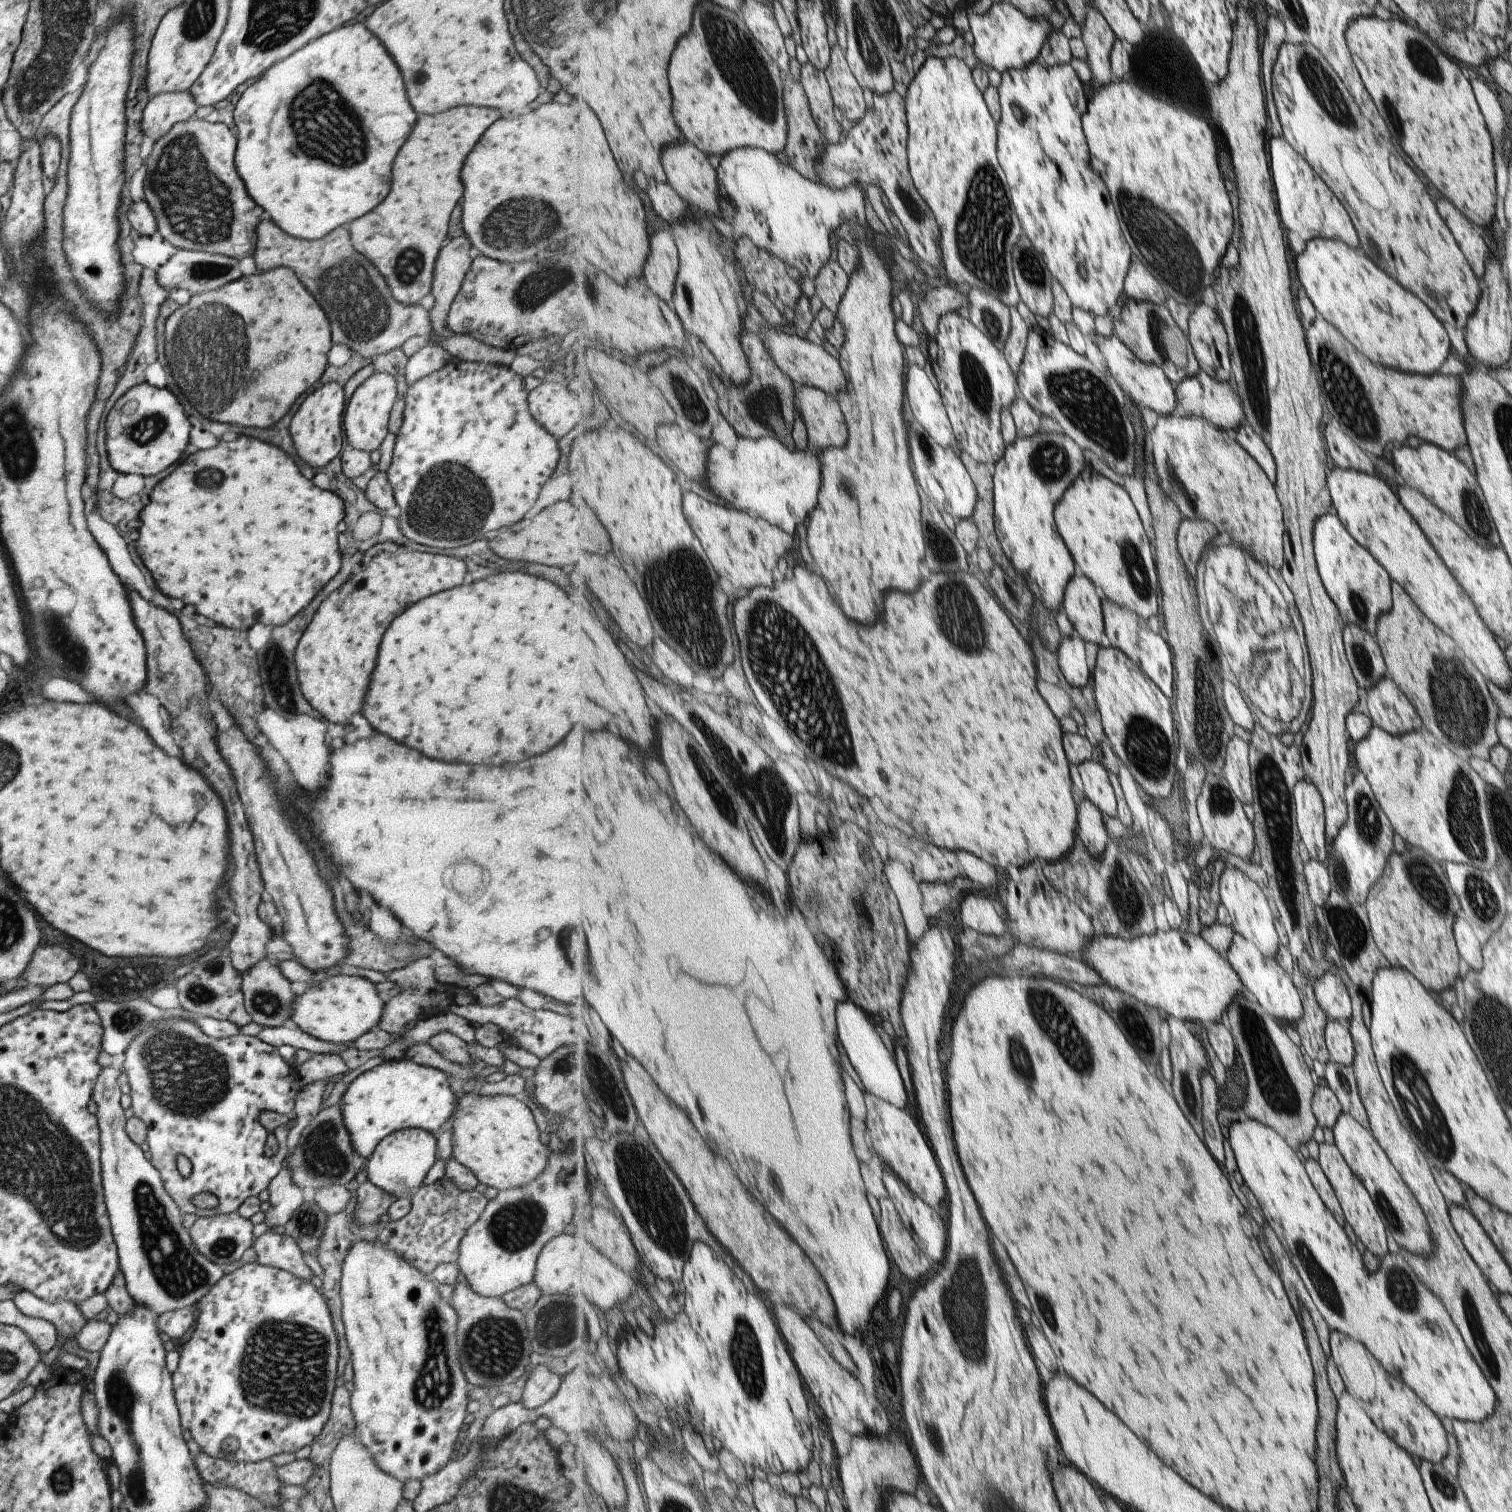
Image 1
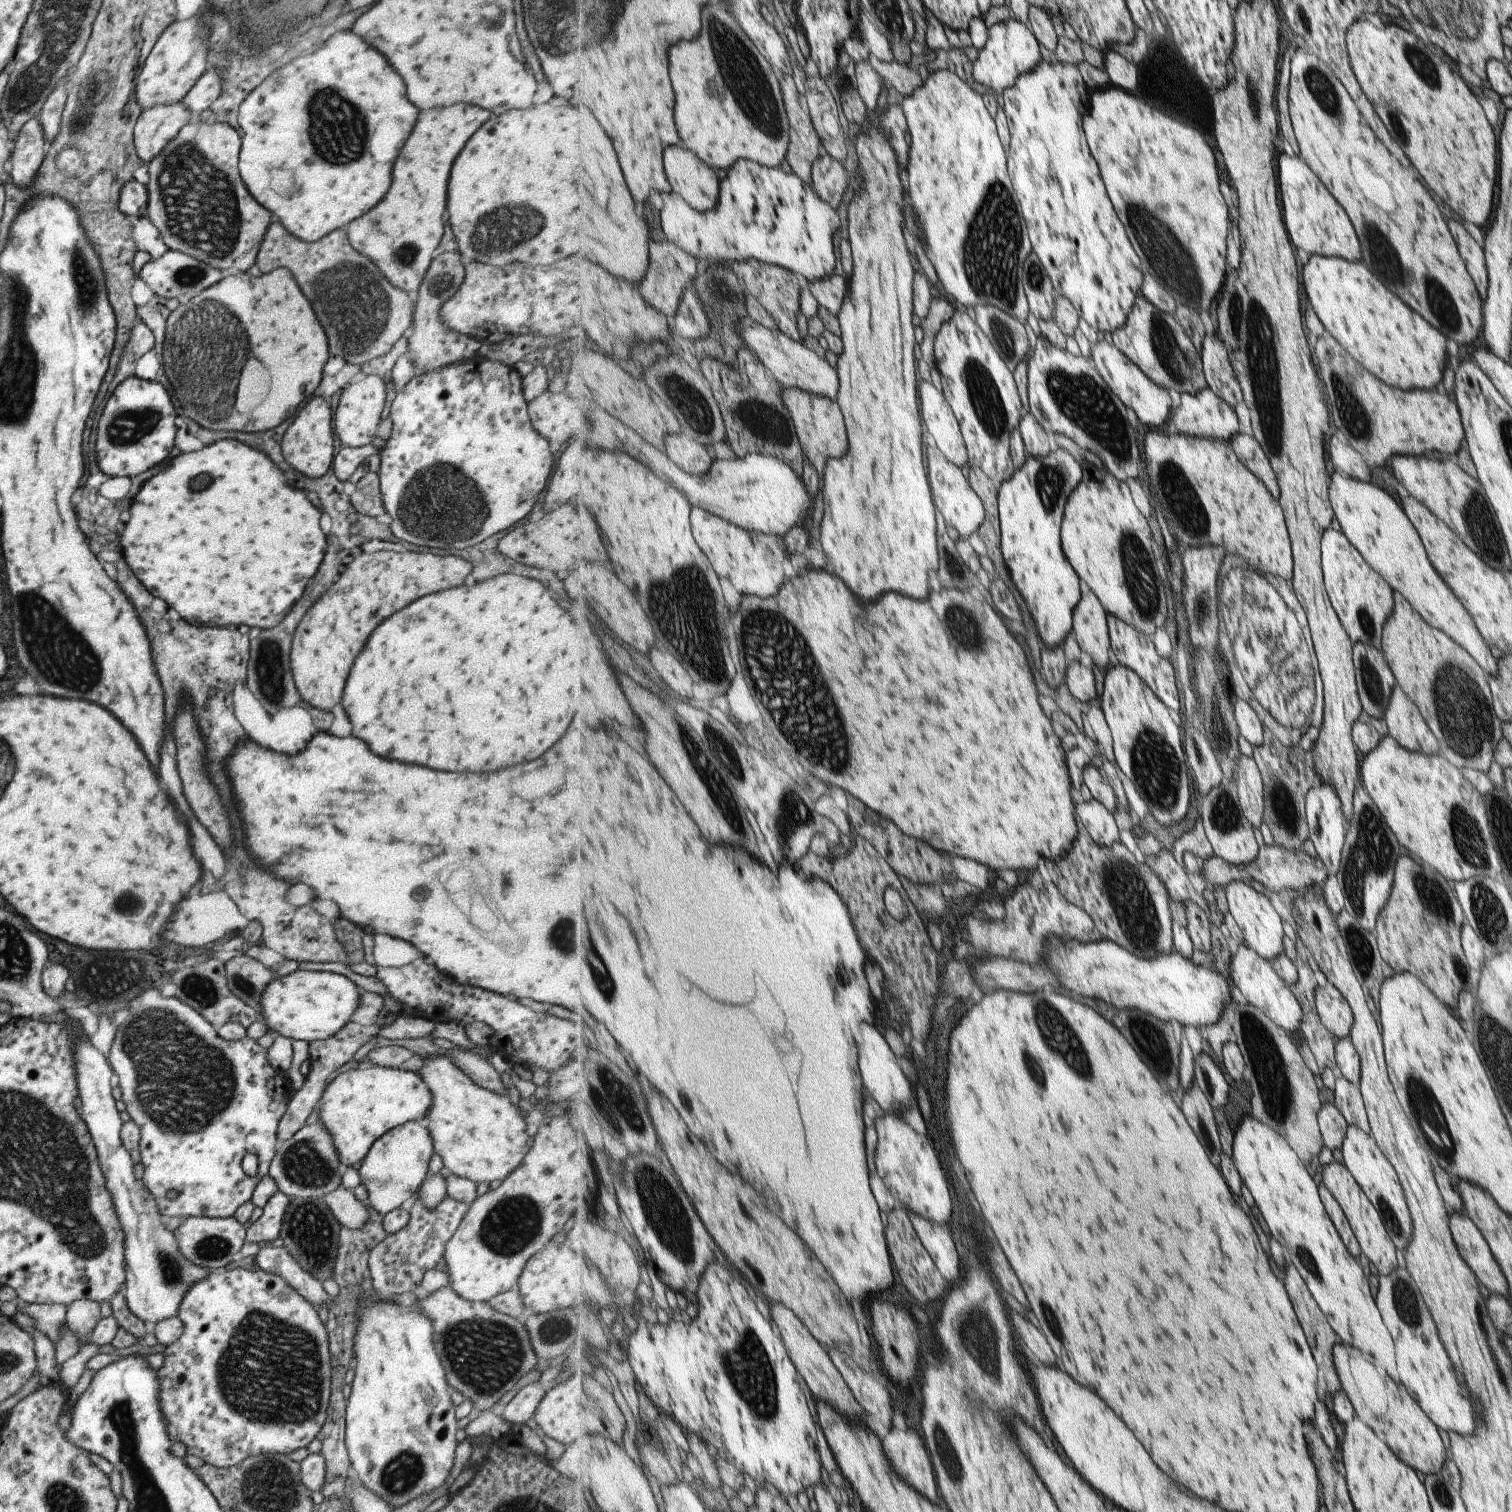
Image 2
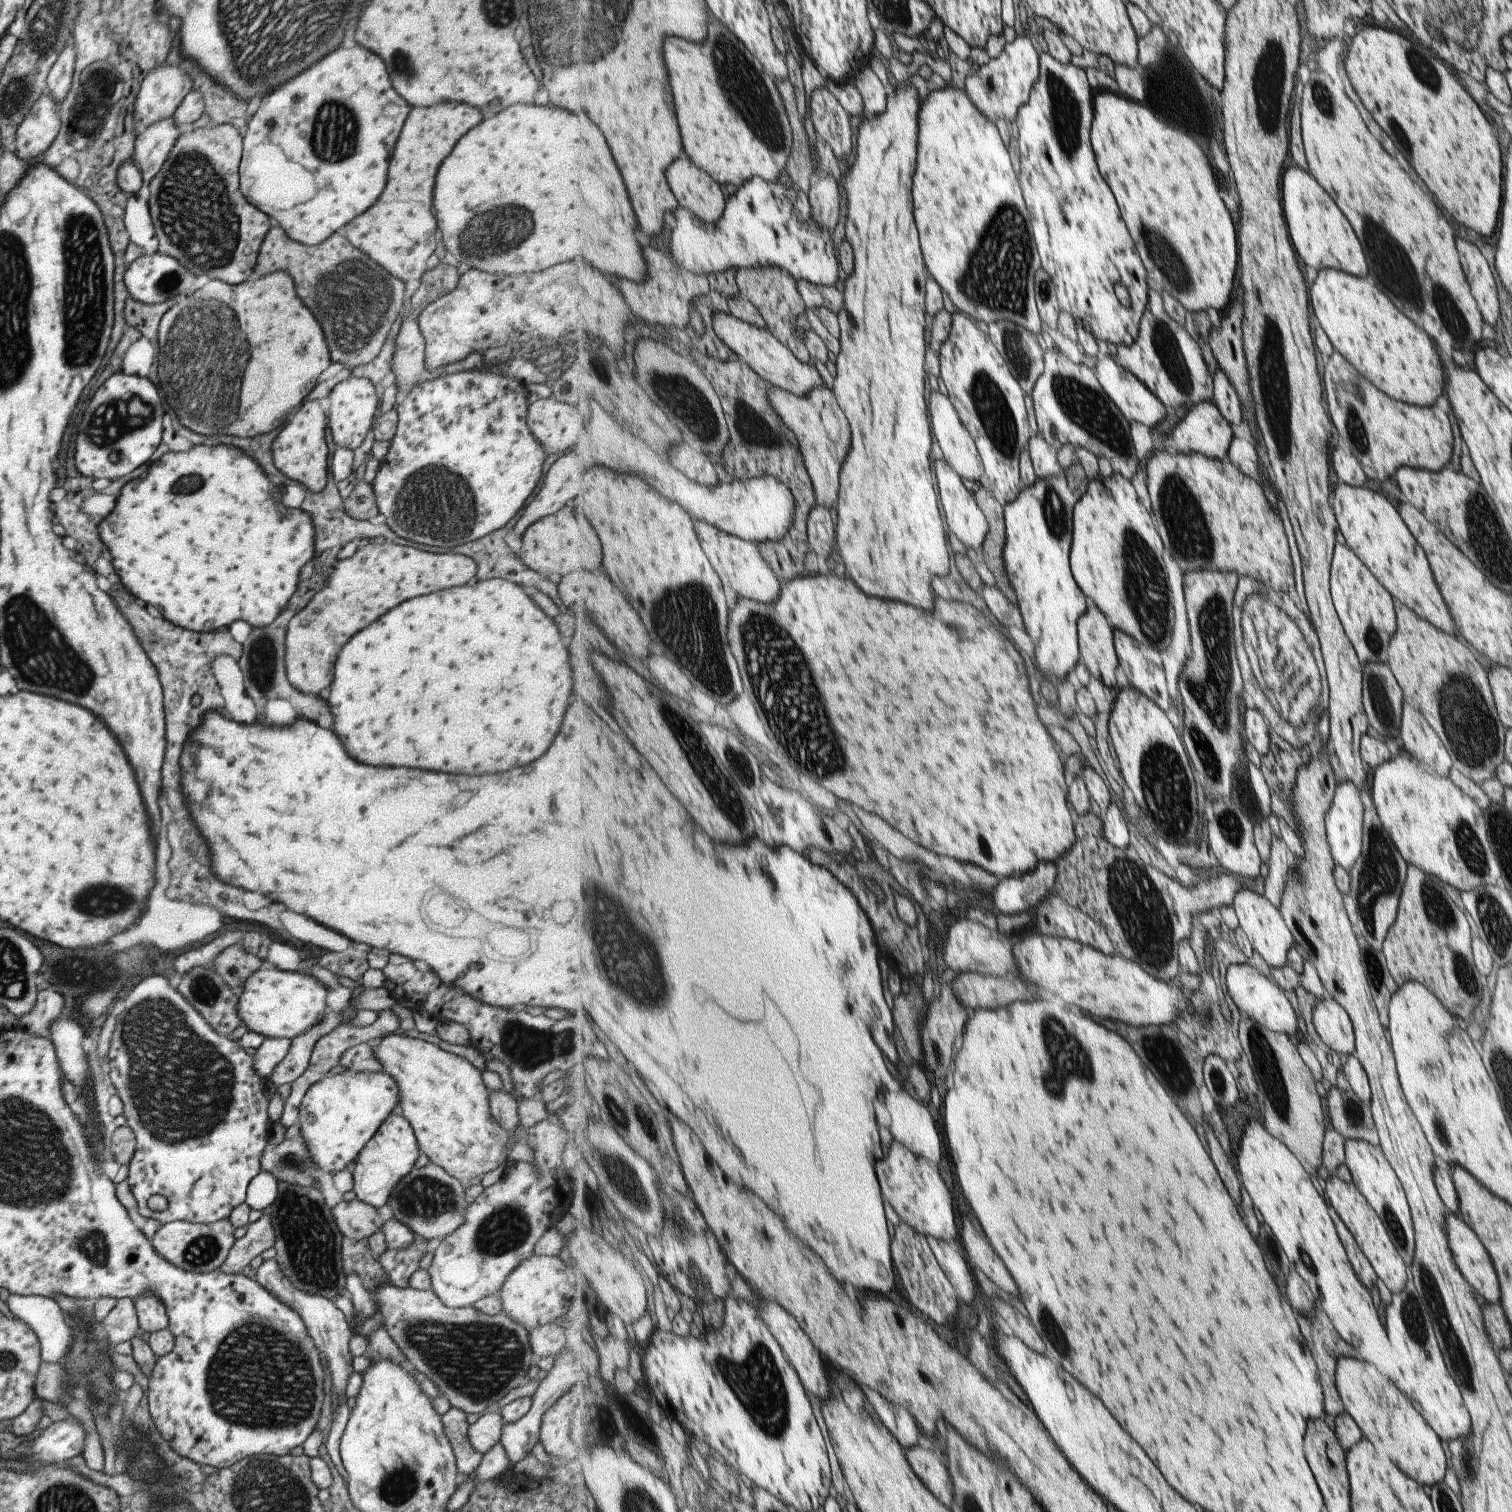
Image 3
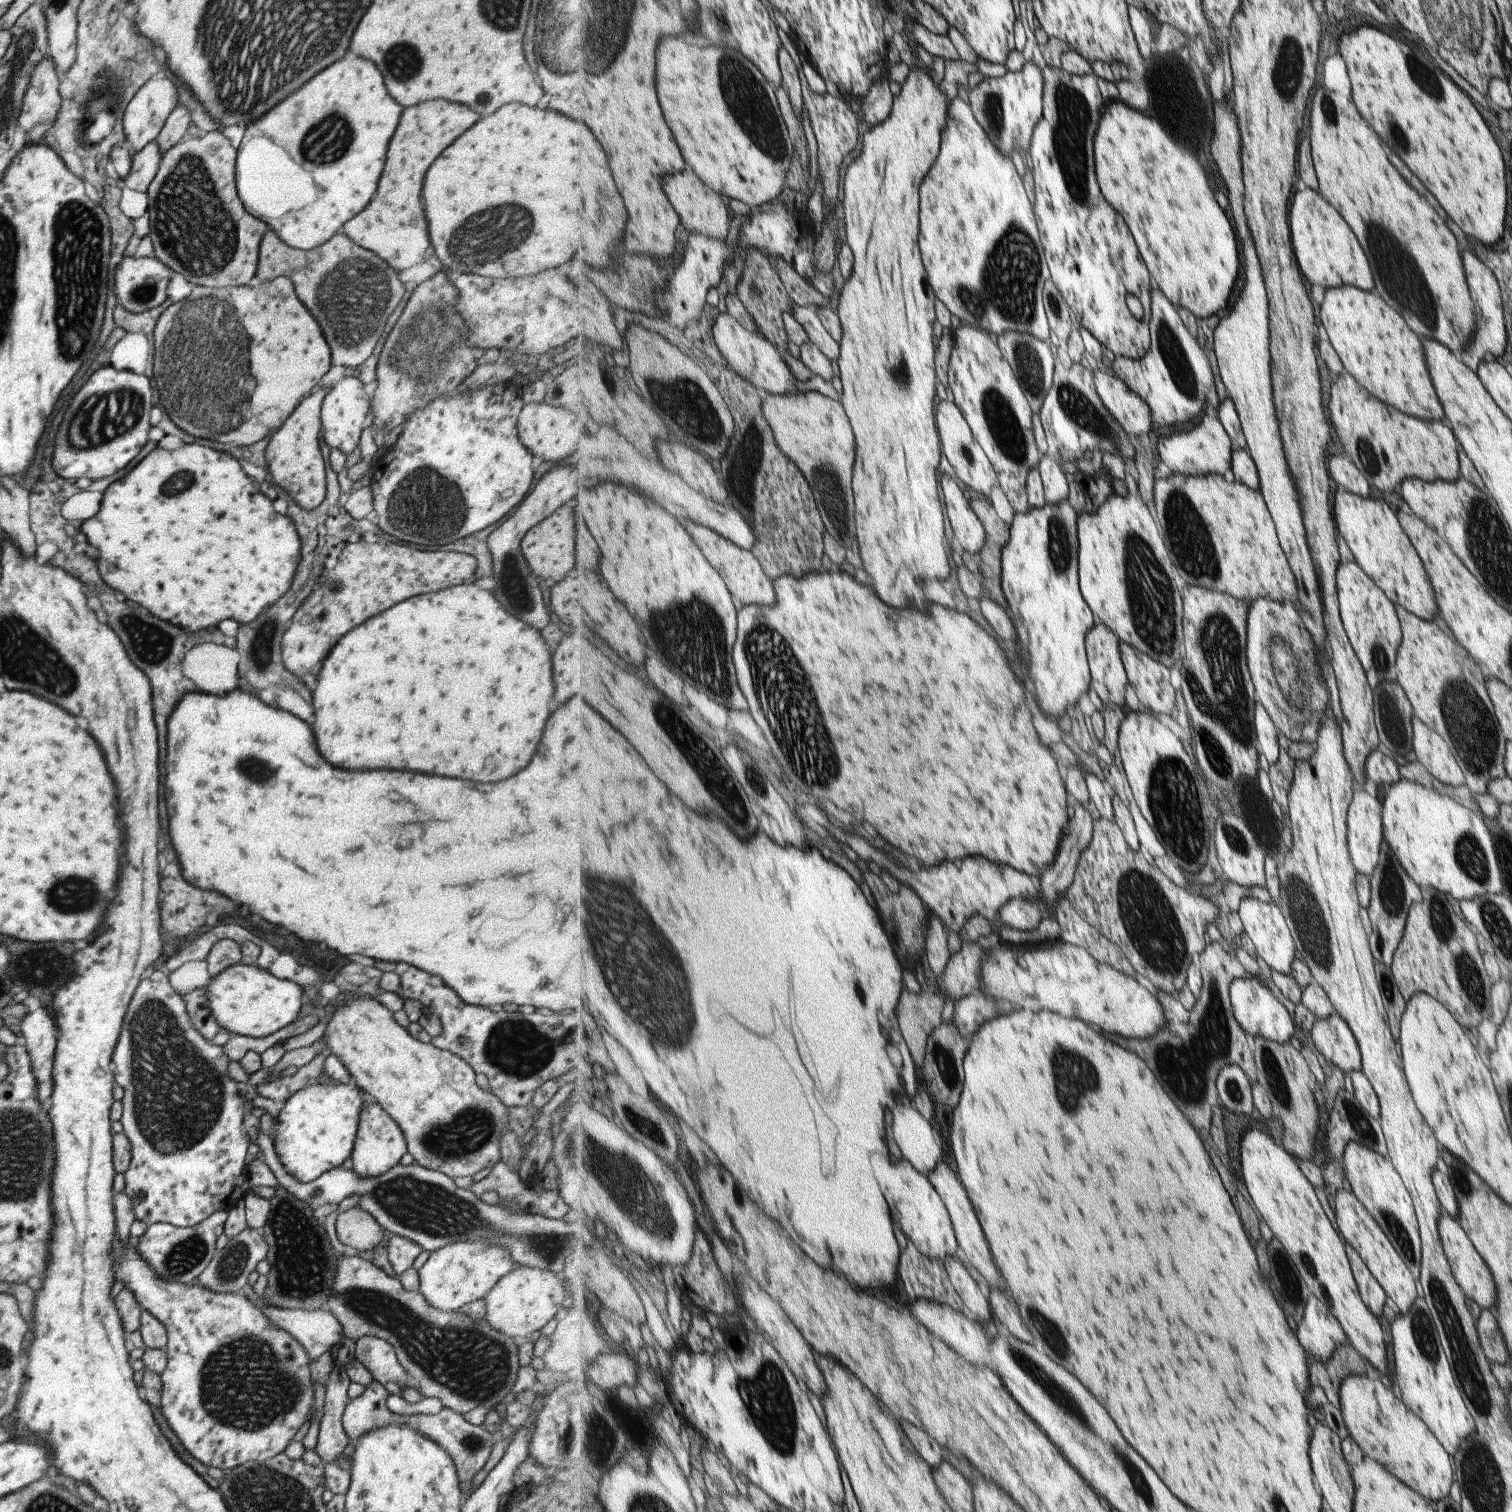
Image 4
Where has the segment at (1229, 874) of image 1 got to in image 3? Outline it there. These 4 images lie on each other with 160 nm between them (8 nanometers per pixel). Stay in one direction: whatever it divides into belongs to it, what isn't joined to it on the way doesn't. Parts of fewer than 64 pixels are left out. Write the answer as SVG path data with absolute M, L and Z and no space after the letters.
M1240 888L1236 894L1233 907L1238 916L1239 927L1245 933L1252 949L1260 954L1267 966L1284 967L1287 951L1294 947L1294 940L1283 922L1279 909L1275 908L1263 895L1258 895L1244 888Z

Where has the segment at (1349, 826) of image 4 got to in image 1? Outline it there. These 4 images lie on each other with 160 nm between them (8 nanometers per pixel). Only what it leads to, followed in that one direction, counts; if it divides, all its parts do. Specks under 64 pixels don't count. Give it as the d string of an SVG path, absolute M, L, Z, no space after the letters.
M1300 780L1294 784L1291 798L1300 841L1310 860L1326 864L1329 849L1326 849L1326 822L1319 791L1312 782Z

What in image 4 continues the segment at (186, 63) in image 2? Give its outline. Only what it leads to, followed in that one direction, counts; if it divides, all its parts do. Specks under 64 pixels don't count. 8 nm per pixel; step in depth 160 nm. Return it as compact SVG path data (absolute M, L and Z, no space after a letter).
M150 78L139 87L129 99L122 114L124 139L129 142L133 152L139 152L146 144L156 140L158 132L169 113L177 106L175 85L167 80Z

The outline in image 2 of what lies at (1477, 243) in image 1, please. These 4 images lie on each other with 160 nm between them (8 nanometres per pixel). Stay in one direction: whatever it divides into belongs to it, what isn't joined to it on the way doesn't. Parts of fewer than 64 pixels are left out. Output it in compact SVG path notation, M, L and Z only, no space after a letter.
M1455 218L1449 223L1451 224L1451 236L1455 240L1455 246L1465 262L1465 268L1473 281L1477 294L1482 302L1485 300L1488 278L1486 277L1486 264L1484 254L1475 240L1463 230L1461 224L1455 222Z

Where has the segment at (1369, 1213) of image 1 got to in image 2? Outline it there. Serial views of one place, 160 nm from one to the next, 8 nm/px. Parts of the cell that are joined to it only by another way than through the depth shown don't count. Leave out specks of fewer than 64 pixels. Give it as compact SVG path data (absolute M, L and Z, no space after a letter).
M1334 1160L1329 1165L1322 1166L1322 1184L1330 1191L1331 1196L1338 1201L1339 1208L1346 1216L1354 1236L1357 1238L1361 1252L1367 1257L1373 1272L1379 1272L1387 1276L1387 1272L1395 1270L1397 1260L1395 1259L1394 1241L1386 1233L1385 1223L1380 1219L1379 1213L1363 1194L1359 1185L1355 1182L1351 1173L1341 1164Z

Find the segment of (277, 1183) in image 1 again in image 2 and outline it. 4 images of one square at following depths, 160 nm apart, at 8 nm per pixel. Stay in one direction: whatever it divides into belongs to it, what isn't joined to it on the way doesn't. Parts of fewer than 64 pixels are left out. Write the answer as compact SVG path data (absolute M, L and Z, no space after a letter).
M277 1191L272 1194L271 1198L262 1206L261 1216L246 1229L244 1243L255 1242L255 1244L259 1244L259 1242L264 1242L264 1244L269 1244L275 1240L288 1200L289 1197L282 1192Z

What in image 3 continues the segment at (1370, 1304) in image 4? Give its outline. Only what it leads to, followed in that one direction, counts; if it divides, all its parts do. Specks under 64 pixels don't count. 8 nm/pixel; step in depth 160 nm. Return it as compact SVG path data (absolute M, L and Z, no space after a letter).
M1333 1209L1330 1210L1331 1220L1337 1229L1339 1240L1342 1240L1343 1248L1346 1251L1347 1260L1357 1277L1357 1280L1369 1291L1369 1288L1376 1284L1378 1280L1377 1274L1370 1264L1370 1261L1363 1256L1358 1243L1354 1240L1353 1234L1349 1231L1343 1221L1335 1214Z

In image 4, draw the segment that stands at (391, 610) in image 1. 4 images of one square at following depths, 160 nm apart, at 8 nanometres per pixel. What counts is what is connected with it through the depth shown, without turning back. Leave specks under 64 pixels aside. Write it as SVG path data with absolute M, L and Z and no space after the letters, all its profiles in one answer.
M360 539L347 543L339 552L335 566L322 570L317 578L318 583L297 607L290 618L287 630L280 640L280 655L283 666L296 677L301 678L303 672L317 674L321 662L329 649L353 626L361 624L369 616L375 616L389 606L407 600L417 594L440 591L460 584L471 584L474 580L476 560L465 553L455 551L417 550L411 546L403 546L397 542L382 541L369 543Z

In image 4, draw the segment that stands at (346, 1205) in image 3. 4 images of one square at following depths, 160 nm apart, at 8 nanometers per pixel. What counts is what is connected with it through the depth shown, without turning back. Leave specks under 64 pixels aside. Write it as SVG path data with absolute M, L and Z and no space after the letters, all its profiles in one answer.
M357 1207L338 1213L334 1229L337 1240L352 1253L371 1250L387 1235L368 1212Z

